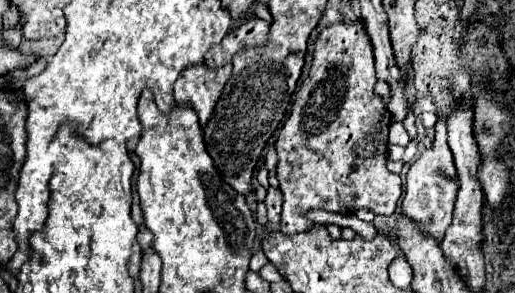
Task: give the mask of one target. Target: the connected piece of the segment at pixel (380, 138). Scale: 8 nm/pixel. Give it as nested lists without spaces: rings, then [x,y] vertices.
[[[334,24],[320,32],[314,50],[314,62],[308,78],[302,82],[296,100],[292,104],[292,112],[276,140],[278,150],[278,180],[284,196],[280,232],[282,234],[298,234],[308,232],[308,228],[316,226],[306,218],[310,210],[328,210],[336,214],[352,214],[360,208],[370,208],[374,214],[392,216],[398,200],[402,196],[402,180],[398,174],[386,168],[386,152],[388,152],[388,126],[390,112],[384,102],[374,94],[376,72],[374,72],[374,56],[372,44],[364,32],[362,24],[346,26]]]

